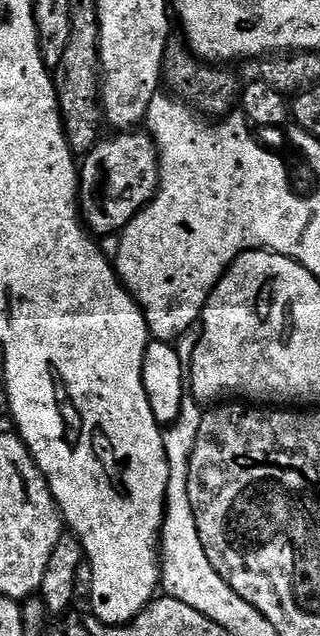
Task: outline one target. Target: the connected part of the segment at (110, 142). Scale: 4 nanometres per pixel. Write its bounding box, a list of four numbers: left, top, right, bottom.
[80,131,160,239]

